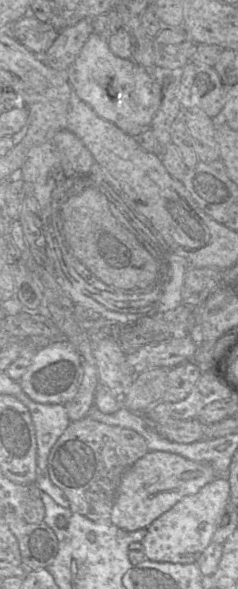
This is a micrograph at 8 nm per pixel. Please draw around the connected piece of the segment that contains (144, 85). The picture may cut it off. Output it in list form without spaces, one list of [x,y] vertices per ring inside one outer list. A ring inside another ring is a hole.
[[[93,32],[65,74],[77,95],[97,115],[114,123],[126,134],[137,136],[150,128],[162,100],[160,84],[151,75],[151,68],[145,69],[131,59],[116,56],[104,37]]]

